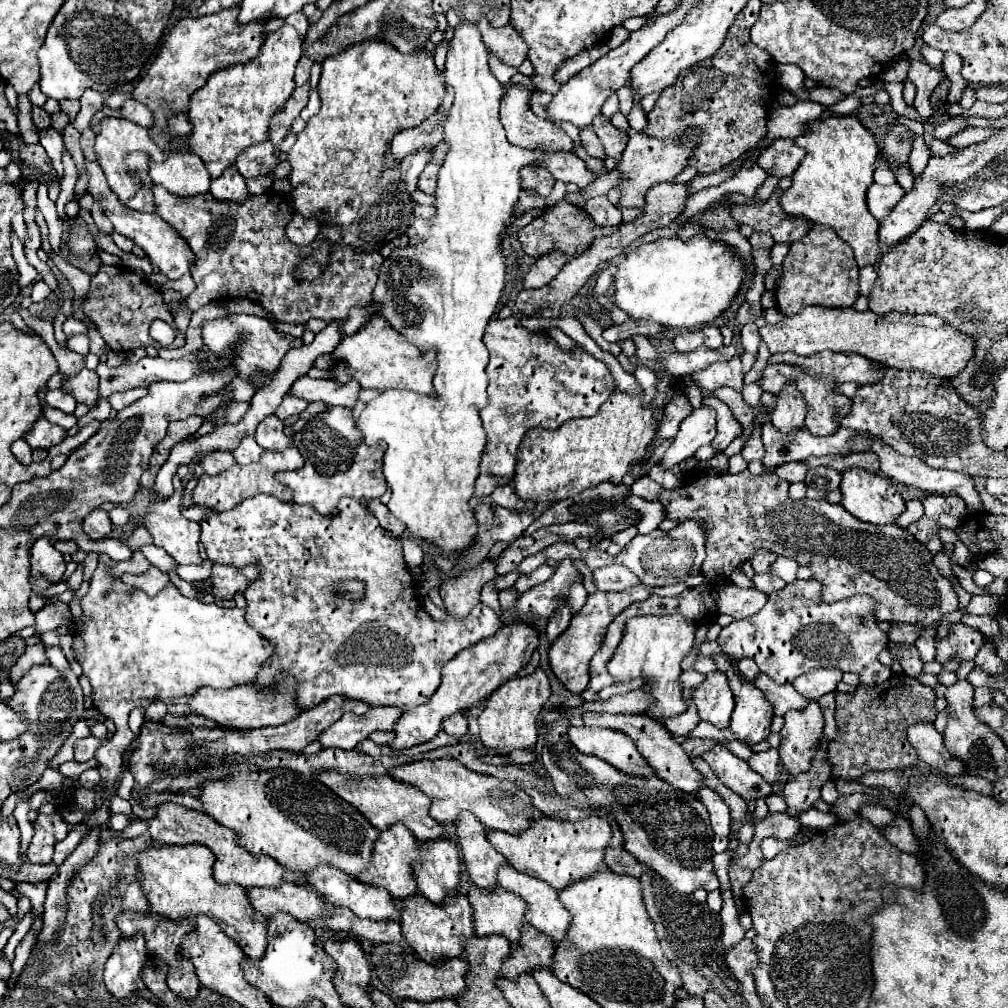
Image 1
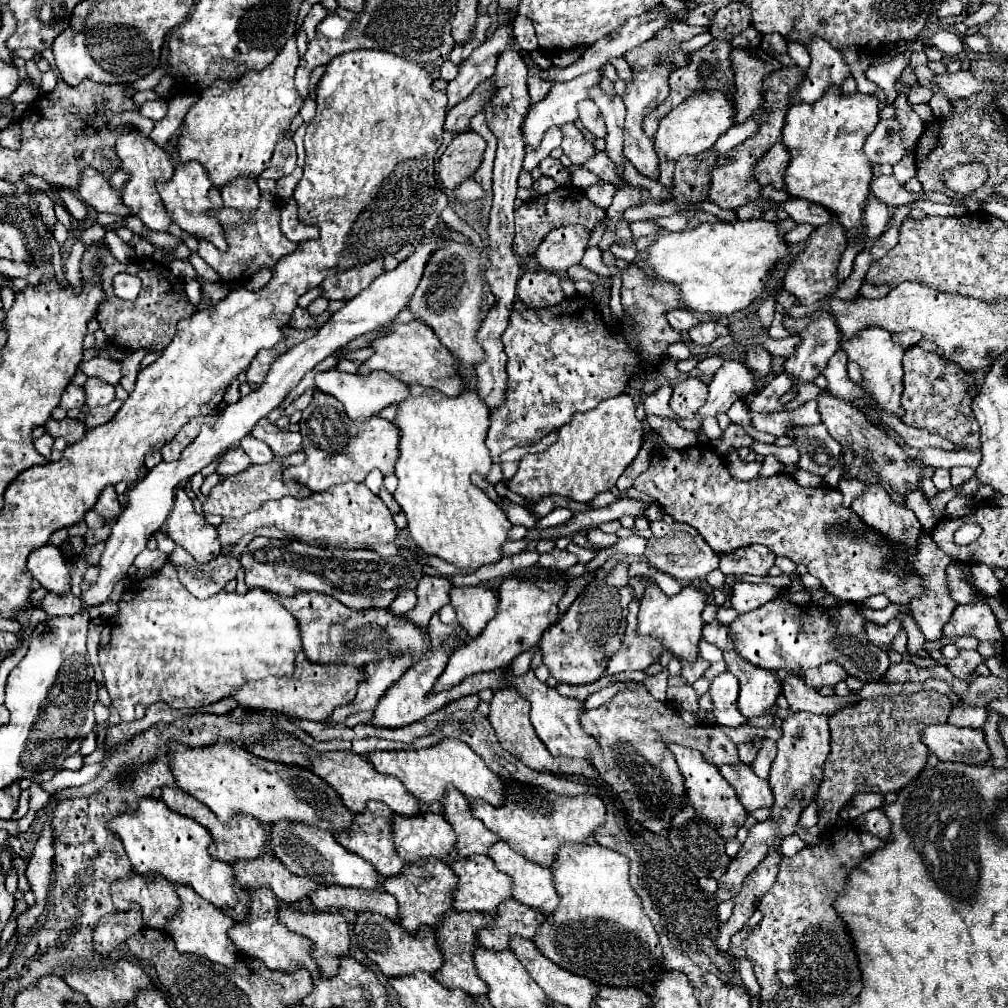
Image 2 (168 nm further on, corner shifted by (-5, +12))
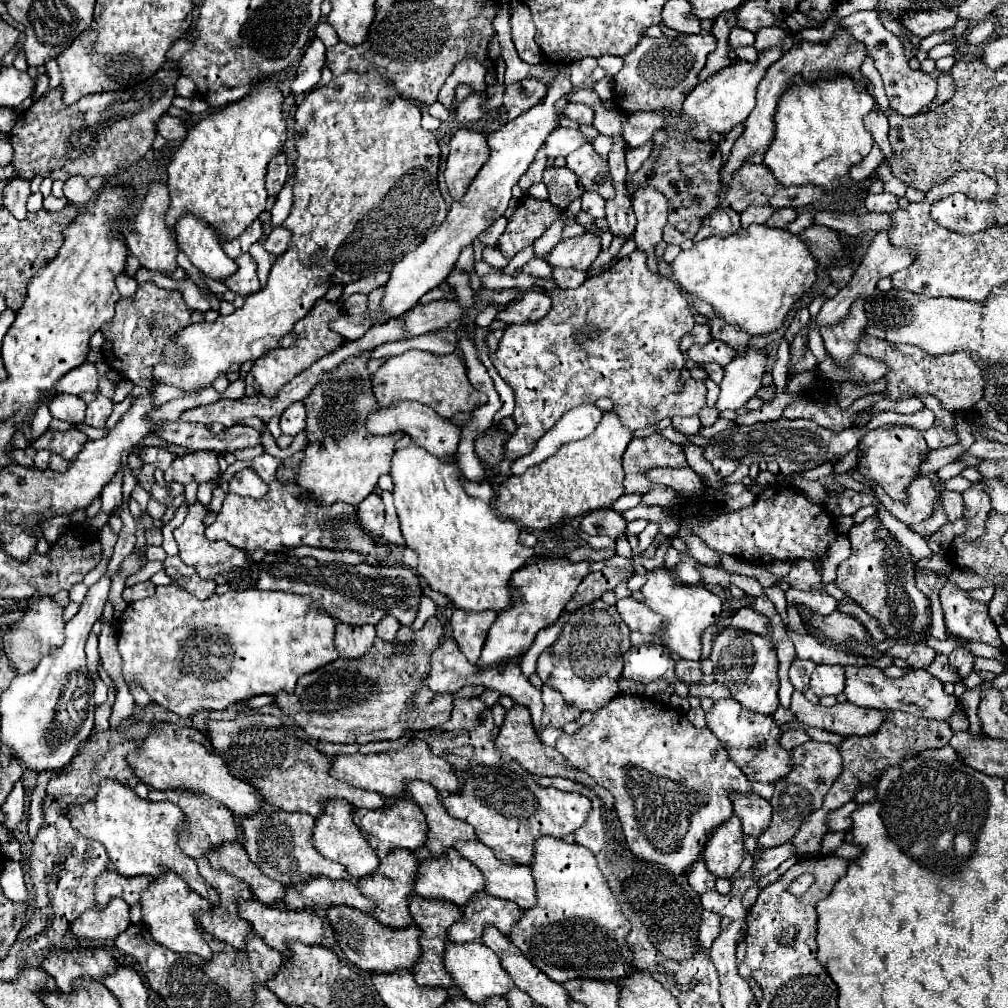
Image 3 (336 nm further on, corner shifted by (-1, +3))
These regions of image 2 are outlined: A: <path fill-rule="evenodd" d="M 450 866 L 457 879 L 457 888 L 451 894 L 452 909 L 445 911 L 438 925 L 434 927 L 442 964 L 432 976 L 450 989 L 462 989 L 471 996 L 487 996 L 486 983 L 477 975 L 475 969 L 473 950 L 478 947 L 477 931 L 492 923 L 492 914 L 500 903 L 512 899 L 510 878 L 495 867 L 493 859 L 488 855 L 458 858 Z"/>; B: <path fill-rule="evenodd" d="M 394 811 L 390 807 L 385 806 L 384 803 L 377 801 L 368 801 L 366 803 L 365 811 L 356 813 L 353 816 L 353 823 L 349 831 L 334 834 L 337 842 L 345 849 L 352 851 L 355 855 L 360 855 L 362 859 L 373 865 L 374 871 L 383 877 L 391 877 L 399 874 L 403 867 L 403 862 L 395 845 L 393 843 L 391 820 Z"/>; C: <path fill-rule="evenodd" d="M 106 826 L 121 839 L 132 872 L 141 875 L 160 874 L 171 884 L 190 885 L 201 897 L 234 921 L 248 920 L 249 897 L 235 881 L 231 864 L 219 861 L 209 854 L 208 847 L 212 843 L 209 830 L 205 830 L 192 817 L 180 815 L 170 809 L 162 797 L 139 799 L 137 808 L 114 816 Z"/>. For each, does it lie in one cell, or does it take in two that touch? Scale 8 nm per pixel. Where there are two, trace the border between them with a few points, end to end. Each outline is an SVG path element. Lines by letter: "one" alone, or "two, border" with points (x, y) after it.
A: two, border (452, 909), (478, 910), (491, 914)
B: one
C: one

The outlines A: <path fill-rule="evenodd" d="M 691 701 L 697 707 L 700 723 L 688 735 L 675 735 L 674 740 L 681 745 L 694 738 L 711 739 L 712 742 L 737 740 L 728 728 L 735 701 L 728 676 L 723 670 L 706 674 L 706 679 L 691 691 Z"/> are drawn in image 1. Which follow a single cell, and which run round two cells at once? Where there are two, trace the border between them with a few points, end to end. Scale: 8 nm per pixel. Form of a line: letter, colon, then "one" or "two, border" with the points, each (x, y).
A: two, border (700, 720), (706, 720), (720, 729), (726, 729)

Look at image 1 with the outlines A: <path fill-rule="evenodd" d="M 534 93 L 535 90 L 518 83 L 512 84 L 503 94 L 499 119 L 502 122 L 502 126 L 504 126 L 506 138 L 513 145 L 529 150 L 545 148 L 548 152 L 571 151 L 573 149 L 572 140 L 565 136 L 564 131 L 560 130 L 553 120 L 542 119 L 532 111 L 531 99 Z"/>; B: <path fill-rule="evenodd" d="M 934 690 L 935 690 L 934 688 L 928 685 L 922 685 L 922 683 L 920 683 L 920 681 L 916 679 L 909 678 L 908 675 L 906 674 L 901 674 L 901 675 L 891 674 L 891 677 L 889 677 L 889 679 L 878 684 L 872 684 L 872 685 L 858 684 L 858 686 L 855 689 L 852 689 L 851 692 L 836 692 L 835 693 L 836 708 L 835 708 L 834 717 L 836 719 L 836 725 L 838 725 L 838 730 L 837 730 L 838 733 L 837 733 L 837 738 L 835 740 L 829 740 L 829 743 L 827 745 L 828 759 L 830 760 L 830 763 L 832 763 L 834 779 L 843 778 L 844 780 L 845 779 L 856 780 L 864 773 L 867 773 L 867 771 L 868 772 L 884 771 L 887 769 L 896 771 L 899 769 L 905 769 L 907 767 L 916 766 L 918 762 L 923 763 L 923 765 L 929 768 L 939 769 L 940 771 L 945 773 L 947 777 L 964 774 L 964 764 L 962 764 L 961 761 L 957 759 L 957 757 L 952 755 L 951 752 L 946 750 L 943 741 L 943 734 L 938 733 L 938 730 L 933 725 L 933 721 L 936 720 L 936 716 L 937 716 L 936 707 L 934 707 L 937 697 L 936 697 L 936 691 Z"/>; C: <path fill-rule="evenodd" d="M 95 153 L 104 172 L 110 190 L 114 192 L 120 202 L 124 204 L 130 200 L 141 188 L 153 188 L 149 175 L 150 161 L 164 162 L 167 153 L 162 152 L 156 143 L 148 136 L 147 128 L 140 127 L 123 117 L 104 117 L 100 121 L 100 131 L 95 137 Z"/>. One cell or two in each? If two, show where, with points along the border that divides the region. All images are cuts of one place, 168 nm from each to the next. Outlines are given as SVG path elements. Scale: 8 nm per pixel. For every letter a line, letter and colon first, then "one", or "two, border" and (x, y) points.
A: one
B: two, border (932, 723), (927, 721), (913, 722), (906, 728), (907, 740), (915, 750), (919, 761)
C: two, border (151, 160), (145, 152), (137, 150), (129, 151), (123, 157), (124, 168), (140, 188)

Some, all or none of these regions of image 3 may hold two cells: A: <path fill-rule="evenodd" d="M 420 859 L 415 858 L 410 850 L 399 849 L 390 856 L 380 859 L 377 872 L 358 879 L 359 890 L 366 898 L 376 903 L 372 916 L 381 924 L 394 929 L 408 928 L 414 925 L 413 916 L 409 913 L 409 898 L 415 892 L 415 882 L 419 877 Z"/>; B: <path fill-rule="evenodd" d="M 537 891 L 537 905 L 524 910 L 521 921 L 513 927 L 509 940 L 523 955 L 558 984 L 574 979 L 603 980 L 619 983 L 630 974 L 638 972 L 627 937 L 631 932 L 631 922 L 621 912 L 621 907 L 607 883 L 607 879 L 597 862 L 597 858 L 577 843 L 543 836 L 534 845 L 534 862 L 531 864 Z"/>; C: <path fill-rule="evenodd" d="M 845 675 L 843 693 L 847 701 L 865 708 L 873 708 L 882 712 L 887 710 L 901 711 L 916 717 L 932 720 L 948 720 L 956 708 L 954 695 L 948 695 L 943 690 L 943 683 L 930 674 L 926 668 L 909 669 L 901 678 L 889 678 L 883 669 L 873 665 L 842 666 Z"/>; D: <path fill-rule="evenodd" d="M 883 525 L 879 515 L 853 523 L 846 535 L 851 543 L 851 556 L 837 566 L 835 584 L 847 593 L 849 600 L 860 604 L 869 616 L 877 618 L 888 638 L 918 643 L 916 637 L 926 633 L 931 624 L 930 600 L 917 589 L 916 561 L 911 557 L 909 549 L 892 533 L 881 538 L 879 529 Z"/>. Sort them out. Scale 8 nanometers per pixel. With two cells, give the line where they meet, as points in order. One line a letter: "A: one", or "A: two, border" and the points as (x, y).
A: one
B: one
C: one
D: one

